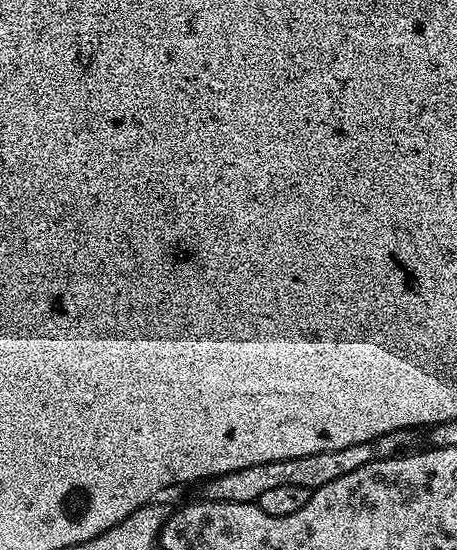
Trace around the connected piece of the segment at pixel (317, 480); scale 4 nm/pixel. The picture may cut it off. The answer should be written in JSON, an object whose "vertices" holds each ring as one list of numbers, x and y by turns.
{"vertices":[[412,429,396,430,379,436,374,442,351,444,351,448,335,448,331,452,311,452,311,456,295,456,287,460,271,460,267,464,251,464,247,468,239,468,239,472,216,474,204,483,204,497,211,502,257,502,263,492,276,487,297,486,309,491,323,488,323,484,331,484,331,480,339,480,339,476,347,476,347,472,355,472,355,468,363,468,363,464,378,462,381,458,395,458,408,451,413,442]]}

